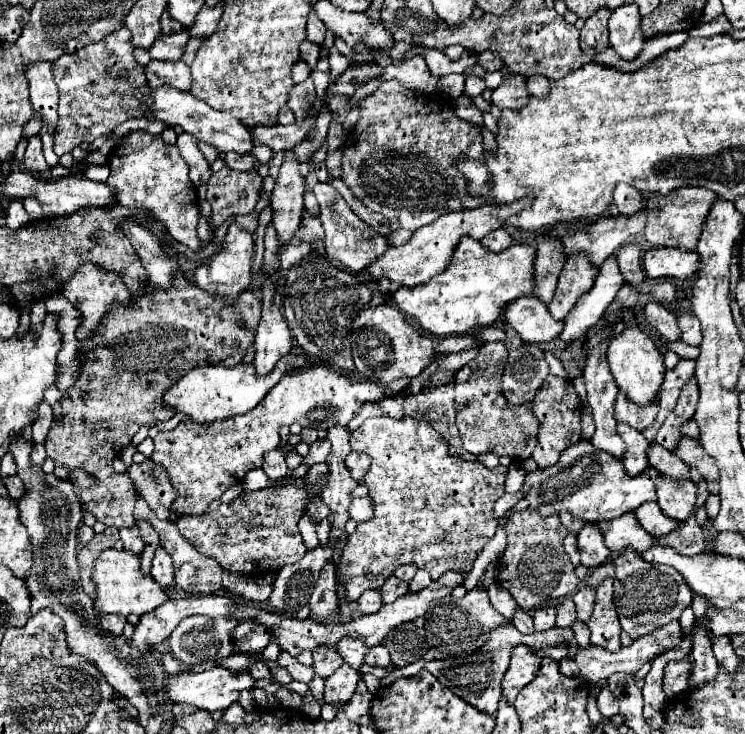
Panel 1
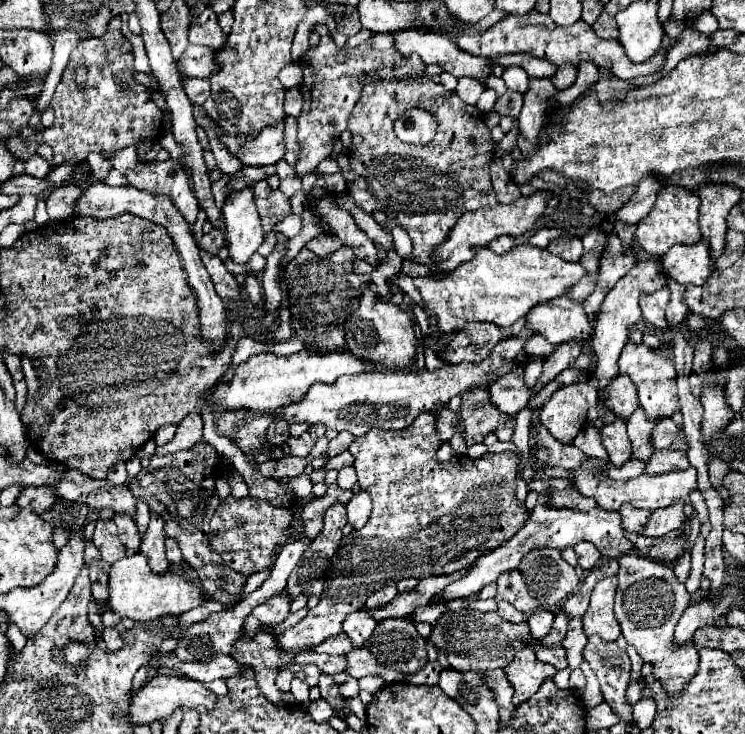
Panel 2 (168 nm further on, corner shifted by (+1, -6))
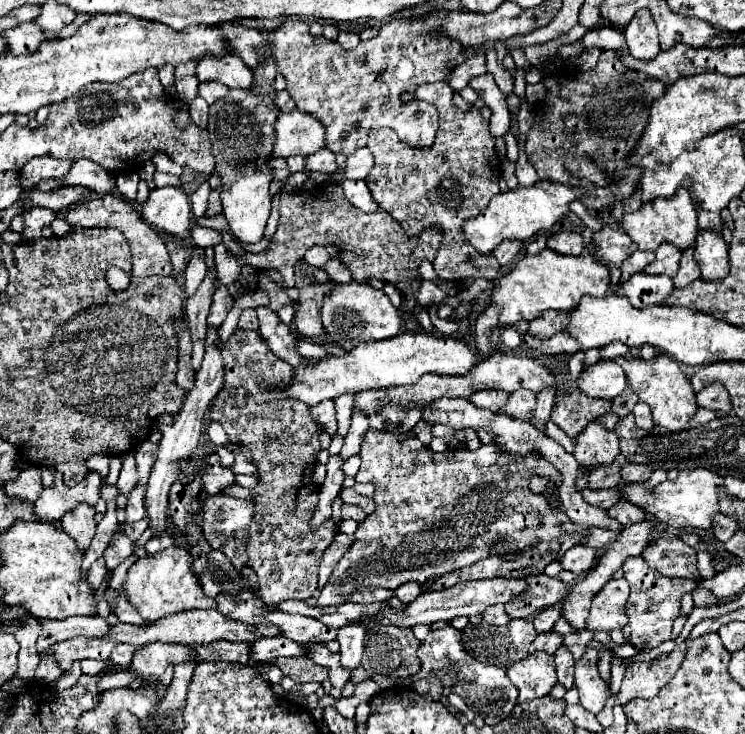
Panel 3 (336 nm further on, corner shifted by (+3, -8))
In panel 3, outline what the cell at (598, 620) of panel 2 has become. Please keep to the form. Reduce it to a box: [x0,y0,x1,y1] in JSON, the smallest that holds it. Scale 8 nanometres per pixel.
[587,579,629,631]

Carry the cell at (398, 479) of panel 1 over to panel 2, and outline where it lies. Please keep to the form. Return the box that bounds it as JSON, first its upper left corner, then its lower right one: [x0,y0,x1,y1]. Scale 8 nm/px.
[277,413,527,651]

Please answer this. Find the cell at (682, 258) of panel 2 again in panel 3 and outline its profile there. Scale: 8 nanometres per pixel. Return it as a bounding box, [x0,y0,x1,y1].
[695,231,729,281]

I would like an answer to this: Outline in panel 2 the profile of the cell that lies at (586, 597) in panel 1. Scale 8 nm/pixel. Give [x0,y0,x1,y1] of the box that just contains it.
[561,617,587,669]

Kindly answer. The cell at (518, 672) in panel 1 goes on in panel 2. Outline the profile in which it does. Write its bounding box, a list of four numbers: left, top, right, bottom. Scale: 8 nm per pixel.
[505,647,557,705]

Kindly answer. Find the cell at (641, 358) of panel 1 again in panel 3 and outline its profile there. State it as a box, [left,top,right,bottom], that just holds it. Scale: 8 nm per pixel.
[615,355,697,431]

